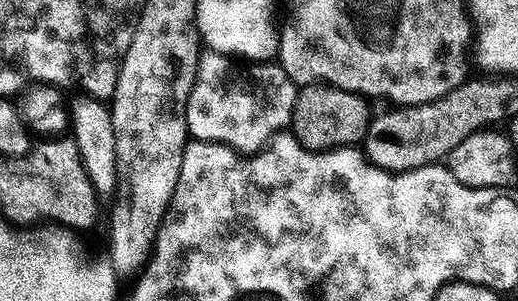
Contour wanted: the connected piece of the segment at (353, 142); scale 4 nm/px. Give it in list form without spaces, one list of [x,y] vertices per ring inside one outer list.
[[[303,85],[296,95],[289,128],[303,147],[314,153],[325,153],[328,149],[354,147],[366,136],[372,120],[367,98],[358,93],[349,93],[331,85]]]

